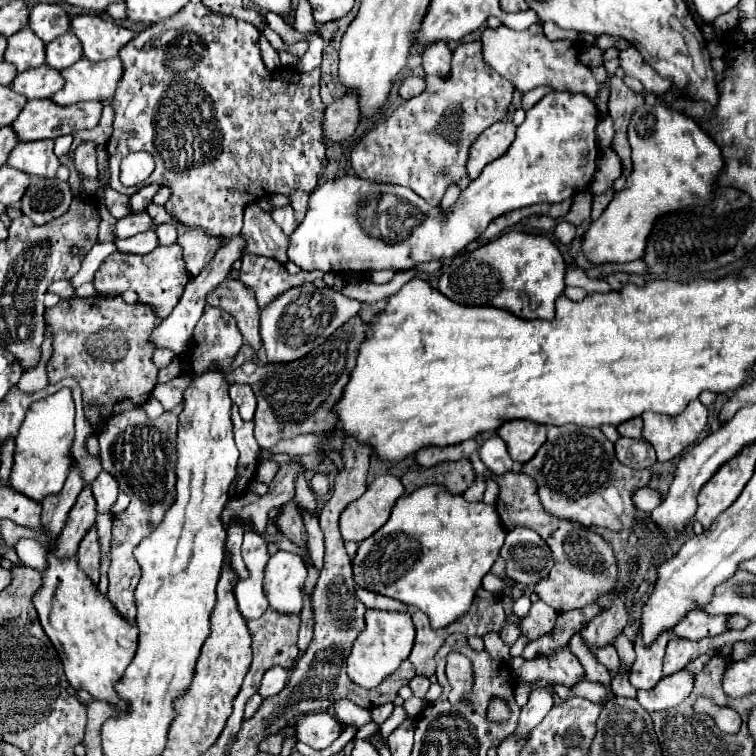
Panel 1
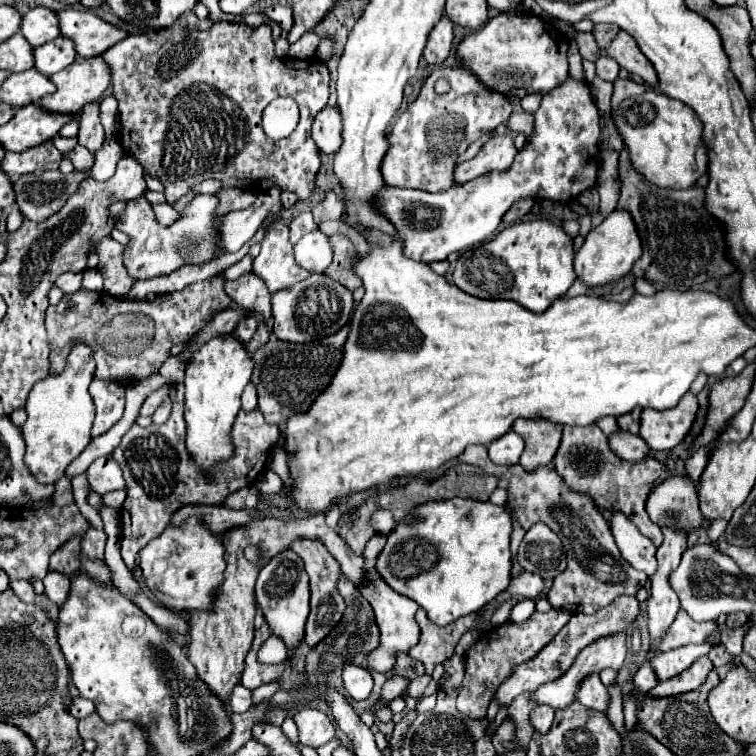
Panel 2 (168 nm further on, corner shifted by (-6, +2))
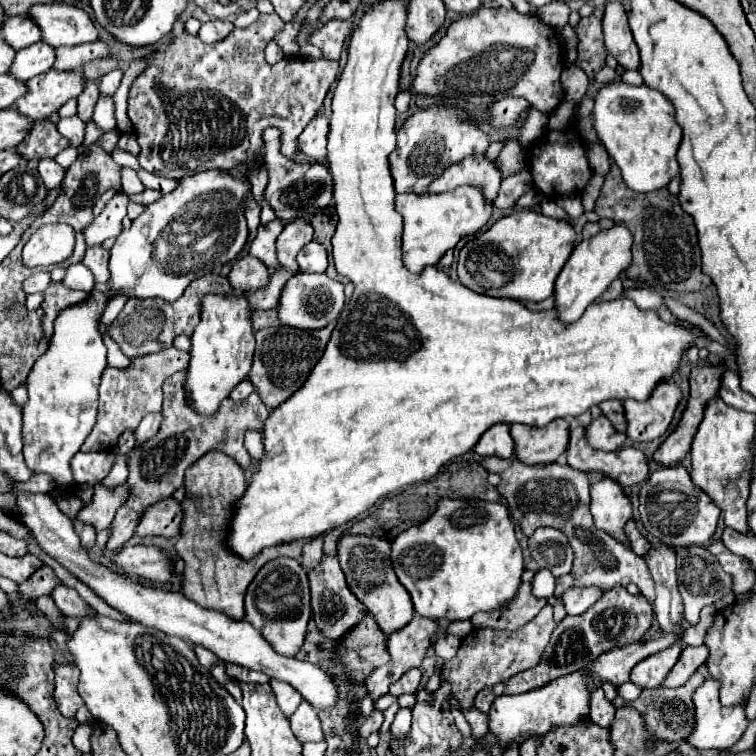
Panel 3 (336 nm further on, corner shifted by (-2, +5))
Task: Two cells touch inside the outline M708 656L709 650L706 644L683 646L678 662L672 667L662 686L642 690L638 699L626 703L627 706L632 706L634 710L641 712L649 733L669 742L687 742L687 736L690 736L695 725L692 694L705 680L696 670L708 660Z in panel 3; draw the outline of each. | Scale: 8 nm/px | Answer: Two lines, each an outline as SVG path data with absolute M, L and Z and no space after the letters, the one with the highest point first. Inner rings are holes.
M706 644L697 646L683 646L682 653L666 679L662 682L663 687L677 688L687 683L693 673L697 672L708 660L709 650Z
M695 672L687 683L680 687L667 688L660 686L655 689L642 690L638 699L626 703L626 705L641 712L649 733L669 742L687 742L687 736L690 736L695 725L692 694L704 683L704 680L705 678L701 673Z

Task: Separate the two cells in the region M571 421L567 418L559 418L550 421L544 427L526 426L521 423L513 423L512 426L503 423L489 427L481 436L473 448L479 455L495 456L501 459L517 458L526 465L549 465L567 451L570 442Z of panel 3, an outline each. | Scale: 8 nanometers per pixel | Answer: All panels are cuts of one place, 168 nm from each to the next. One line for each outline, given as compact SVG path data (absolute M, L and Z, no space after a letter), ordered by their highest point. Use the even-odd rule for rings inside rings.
M559 418L544 427L513 423L510 436L514 440L515 458L526 465L549 465L567 451L571 421Z
M503 423L489 427L473 448L479 455L509 459L515 456L514 440L510 436L510 426Z

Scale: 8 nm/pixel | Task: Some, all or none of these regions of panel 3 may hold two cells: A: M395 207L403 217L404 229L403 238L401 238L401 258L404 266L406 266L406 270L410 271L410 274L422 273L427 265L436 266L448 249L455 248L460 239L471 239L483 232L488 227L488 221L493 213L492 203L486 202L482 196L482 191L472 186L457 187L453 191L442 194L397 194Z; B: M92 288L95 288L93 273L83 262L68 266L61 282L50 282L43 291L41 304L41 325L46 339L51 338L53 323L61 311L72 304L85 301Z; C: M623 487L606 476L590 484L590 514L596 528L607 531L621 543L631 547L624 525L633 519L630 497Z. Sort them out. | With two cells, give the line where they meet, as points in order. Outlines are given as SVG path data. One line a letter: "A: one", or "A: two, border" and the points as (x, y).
A: one
B: two, border (60, 282), (68, 288), (79, 289), (88, 293)
C: one

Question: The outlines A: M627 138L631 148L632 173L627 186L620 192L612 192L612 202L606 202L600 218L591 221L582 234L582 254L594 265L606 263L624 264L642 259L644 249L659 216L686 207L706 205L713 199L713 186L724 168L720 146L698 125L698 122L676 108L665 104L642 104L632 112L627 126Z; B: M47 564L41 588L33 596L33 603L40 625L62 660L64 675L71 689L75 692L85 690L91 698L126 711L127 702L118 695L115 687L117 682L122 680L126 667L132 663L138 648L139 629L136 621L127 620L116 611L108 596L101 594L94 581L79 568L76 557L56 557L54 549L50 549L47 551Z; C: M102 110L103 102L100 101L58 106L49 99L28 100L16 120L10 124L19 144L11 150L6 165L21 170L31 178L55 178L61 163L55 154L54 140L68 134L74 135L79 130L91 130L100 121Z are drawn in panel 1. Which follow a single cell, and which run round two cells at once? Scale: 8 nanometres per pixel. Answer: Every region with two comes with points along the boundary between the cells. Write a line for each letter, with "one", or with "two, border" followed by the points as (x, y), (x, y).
A: one
B: one
C: two, border (53, 141), (50, 138), (46, 138), (19, 143)

